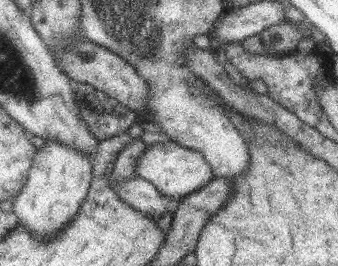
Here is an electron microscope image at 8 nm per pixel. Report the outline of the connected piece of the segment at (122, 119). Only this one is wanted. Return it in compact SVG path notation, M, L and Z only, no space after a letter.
M89 84L75 85L73 95L83 122L100 140L122 134L139 119L136 111Z

